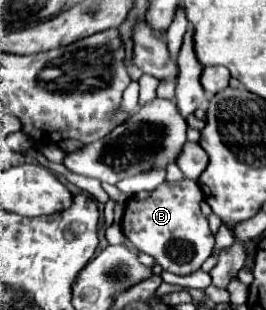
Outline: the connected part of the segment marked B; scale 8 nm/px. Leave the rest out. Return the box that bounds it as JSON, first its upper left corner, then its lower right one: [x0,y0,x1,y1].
[123,179,215,275]

